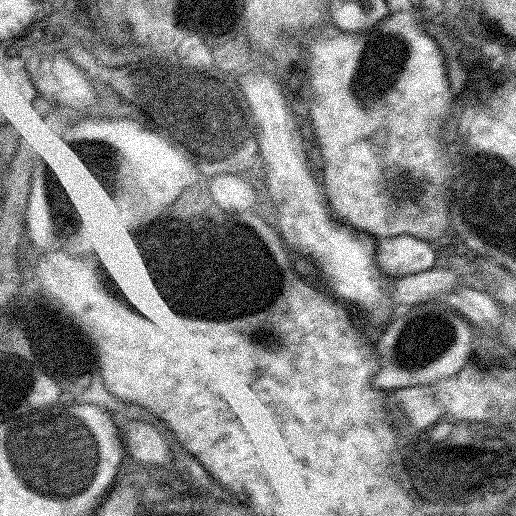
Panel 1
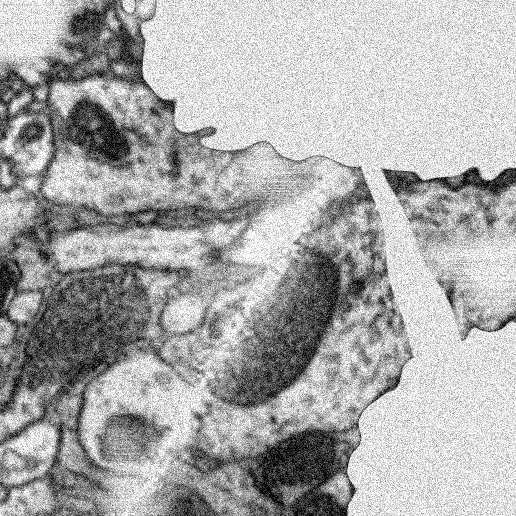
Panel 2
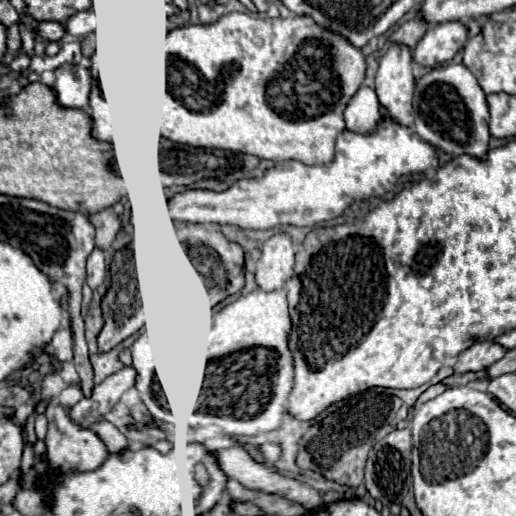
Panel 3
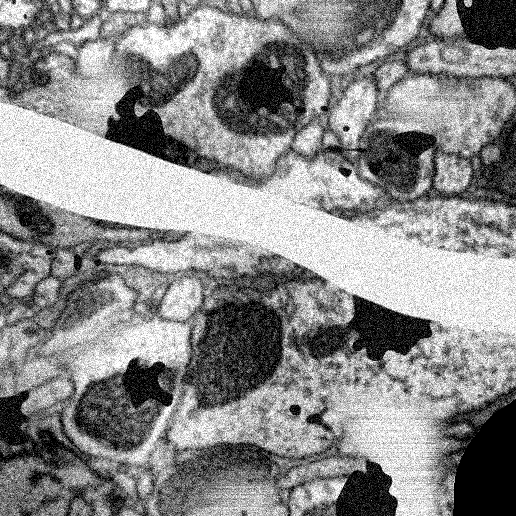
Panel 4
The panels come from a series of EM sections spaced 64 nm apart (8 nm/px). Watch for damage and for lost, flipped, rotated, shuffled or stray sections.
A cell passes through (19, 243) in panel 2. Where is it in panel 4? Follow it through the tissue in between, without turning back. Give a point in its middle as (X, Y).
(65, 263)

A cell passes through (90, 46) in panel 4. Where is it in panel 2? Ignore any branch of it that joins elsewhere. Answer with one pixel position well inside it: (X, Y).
(26, 141)

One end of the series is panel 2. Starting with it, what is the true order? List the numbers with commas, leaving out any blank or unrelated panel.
2, 1, 3, 4

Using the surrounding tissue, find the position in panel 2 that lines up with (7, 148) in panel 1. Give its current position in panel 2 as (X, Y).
(89, 494)

